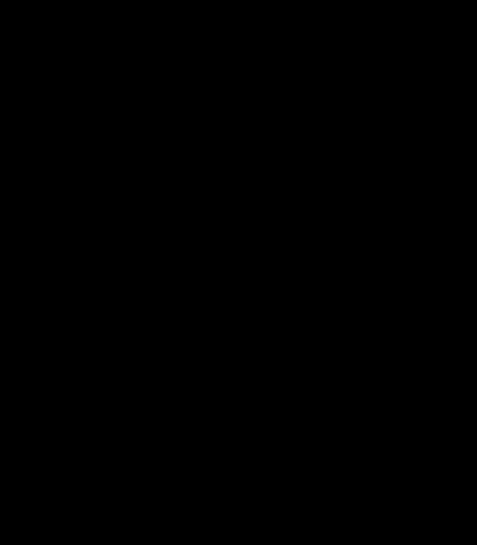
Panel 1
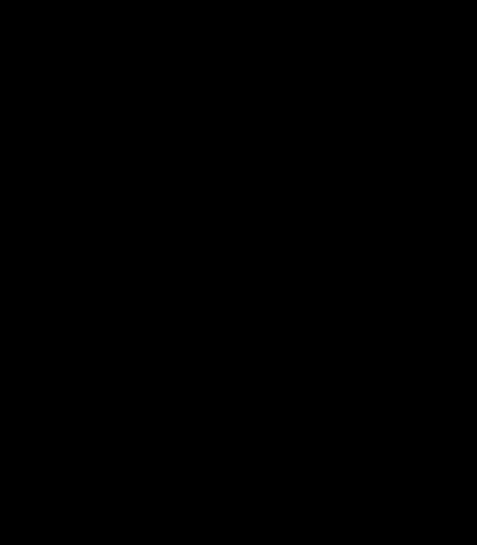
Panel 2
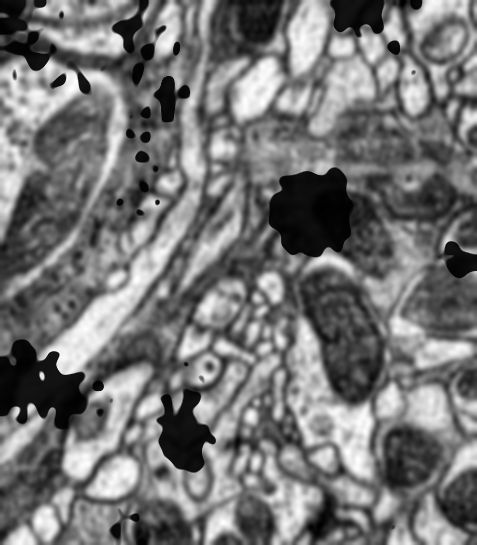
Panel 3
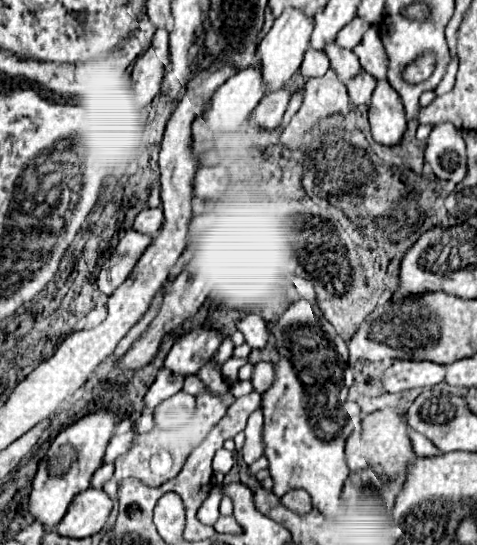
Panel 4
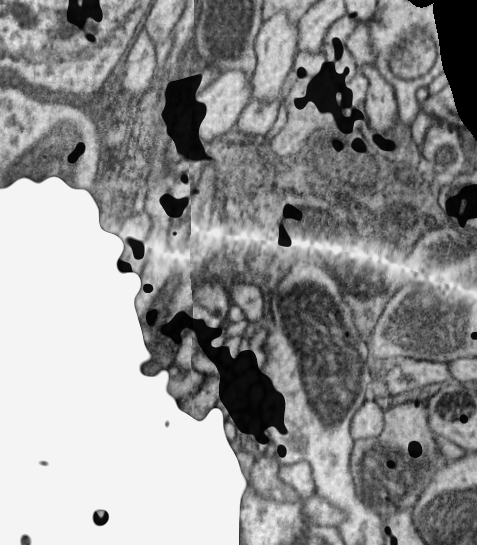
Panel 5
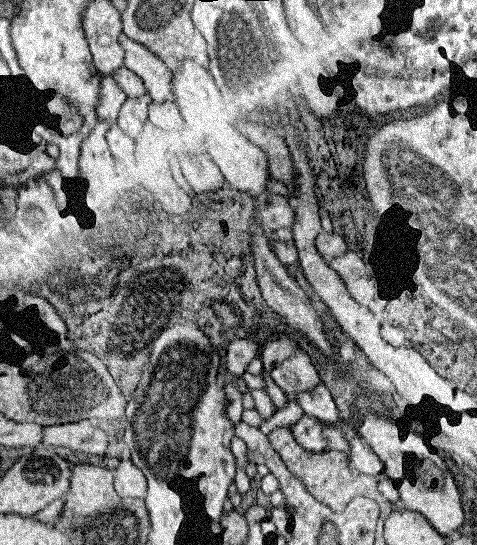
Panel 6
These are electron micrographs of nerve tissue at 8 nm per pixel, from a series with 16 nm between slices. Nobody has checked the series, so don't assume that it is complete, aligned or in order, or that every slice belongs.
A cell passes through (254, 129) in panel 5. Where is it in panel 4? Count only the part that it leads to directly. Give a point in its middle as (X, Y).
(269, 115)

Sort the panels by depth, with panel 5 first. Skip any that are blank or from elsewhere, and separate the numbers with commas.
5, 6, 3, 4

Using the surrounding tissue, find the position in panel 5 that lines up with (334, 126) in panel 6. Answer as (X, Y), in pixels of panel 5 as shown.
(126, 106)

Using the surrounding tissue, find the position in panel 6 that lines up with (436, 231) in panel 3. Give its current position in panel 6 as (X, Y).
(69, 315)

